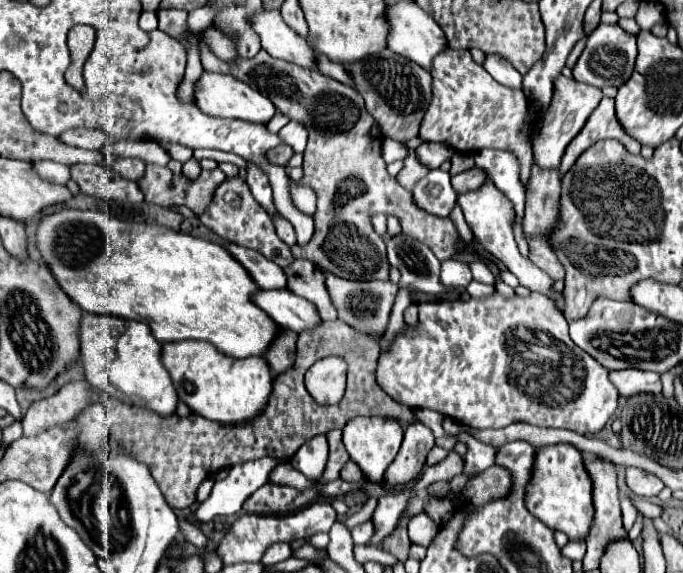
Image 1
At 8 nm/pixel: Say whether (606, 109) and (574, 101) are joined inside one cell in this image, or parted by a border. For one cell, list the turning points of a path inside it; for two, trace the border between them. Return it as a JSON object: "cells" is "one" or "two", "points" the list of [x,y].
{"cells":"two","points":[[560,168],[561,159],[569,143],[583,130],[584,124],[587,123],[592,112],[599,107],[599,103],[601,103],[601,99],[604,96]]}

